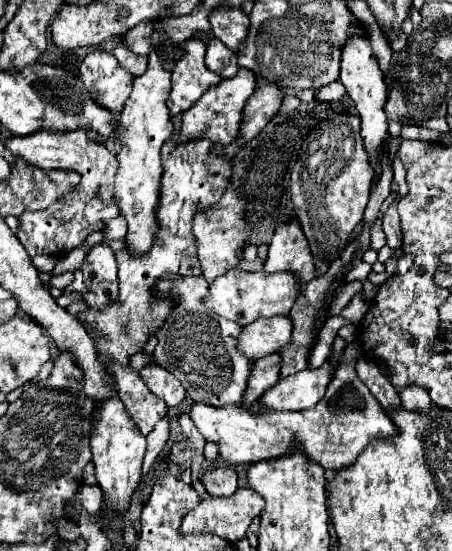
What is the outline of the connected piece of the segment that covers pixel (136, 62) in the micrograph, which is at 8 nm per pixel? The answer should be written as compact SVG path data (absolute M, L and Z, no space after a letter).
M115 46L113 54L115 54L119 66L125 68L131 76L141 76L147 70L147 56L133 54L131 50L125 50L123 46Z

